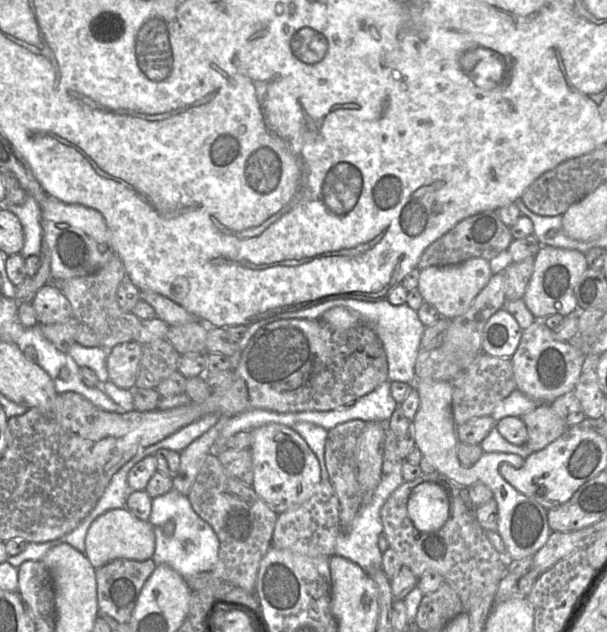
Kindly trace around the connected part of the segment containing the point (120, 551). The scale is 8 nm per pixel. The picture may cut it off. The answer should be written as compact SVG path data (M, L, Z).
M126 507L108 510L90 525L85 538L85 555L94 568L117 558L146 560L152 558L155 549L155 532L148 520L134 516Z

